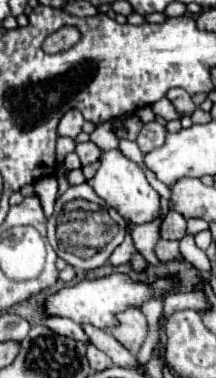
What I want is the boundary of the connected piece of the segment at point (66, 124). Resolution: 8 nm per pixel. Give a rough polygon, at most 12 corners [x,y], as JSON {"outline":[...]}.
{"outline":[[67,111],[59,135],[75,139],[85,119],[79,111]]}

